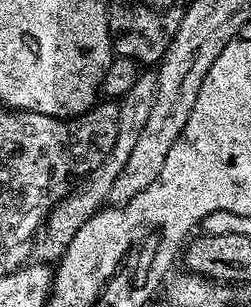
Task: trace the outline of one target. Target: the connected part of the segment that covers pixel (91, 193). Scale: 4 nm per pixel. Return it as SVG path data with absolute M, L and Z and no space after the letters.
M141 72L134 87L130 87L128 94L119 102L120 114L116 117L117 127L115 126L114 129L116 142L110 155L106 155L106 159L102 163L102 167L98 167L98 171L91 173L79 188L63 197L48 212L48 219L42 226L42 232L34 241L34 257L37 262L59 262L70 247L74 235L78 235L78 227L82 227L82 223L86 223L95 213L99 213L101 209L105 208L110 195L110 187L114 187L114 179L118 179L122 167L126 167L126 159L130 159L134 146L138 143L138 135L142 135L142 127L146 127L146 118L150 116L150 110L154 108L154 95L157 87L158 79L155 72Z

